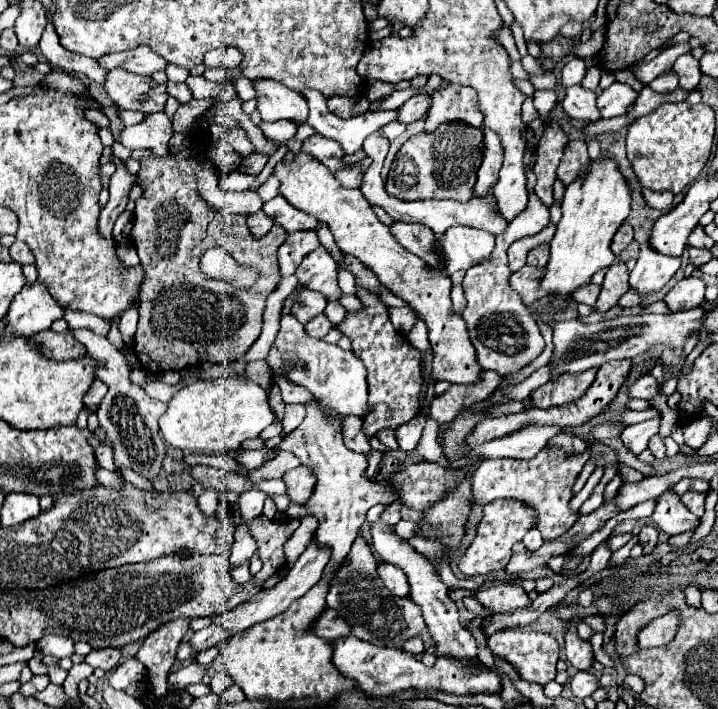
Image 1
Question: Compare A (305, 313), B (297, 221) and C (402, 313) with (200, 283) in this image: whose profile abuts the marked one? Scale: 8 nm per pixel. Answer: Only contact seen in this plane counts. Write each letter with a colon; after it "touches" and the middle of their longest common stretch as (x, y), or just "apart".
A: apart
B: touches (282, 228)
C: apart

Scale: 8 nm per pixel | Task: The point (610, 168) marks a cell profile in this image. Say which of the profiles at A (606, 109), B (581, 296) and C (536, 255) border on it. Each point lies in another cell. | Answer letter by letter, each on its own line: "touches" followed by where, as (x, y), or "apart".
A: apart
B: touches (579, 288)
C: touches (548, 256)

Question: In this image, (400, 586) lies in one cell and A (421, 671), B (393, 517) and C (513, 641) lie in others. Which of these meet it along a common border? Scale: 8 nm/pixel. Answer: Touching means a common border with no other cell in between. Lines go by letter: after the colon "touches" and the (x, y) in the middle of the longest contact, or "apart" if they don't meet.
A: apart
B: apart
C: apart

